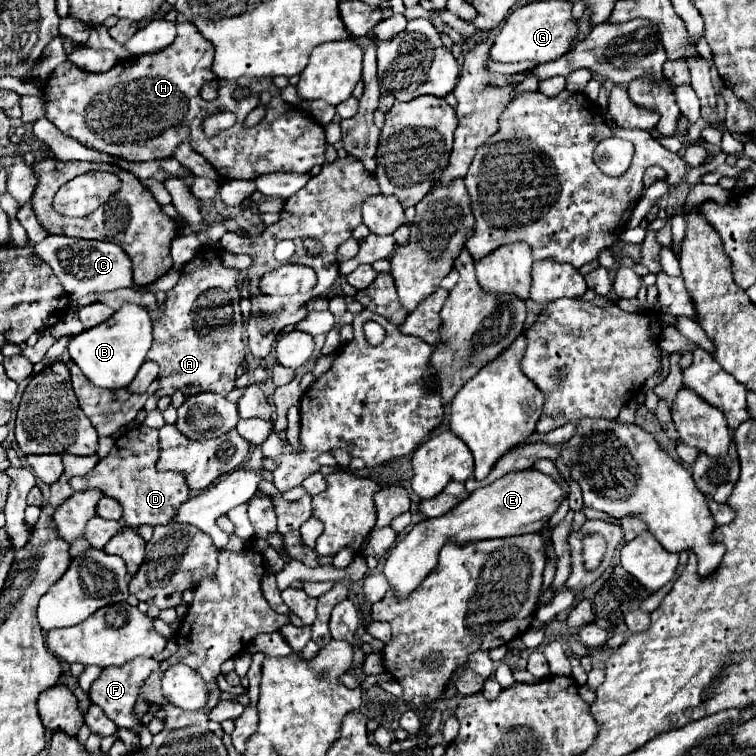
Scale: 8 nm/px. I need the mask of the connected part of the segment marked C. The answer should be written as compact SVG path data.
M48 236L34 246L36 254L54 270L66 294L78 300L92 292L108 292L118 288L130 288L132 282L132 262L128 254L112 242L106 240L80 240L68 236Z

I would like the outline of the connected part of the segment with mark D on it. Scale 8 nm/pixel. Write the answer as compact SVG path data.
M140 424L138 436L136 438L120 438L116 440L114 448L108 452L106 458L102 458L94 470L90 470L84 476L70 478L70 486L74 490L88 490L88 488L98 488L104 496L110 496L120 502L122 506L122 520L128 526L158 526L158 524L168 524L172 516L176 514L178 506L190 498L190 488L184 480L184 474L180 472L170 472L170 474L160 474L156 470L156 462L160 456L160 446L158 446L158 430L148 428Z

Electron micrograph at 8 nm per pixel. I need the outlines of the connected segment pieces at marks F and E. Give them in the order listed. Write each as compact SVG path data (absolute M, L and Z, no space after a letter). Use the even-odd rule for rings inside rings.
M136 658L136 660L132 660L132 662L128 662L128 664L120 666L120 668L106 668L92 682L92 686L90 686L90 700L94 704L98 704L114 724L138 732L138 728L142 726L142 722L134 718L134 704L136 704L136 696L138 696L138 686L152 672L156 672L158 668L160 668L160 664L154 658Z
M522 470L502 476L490 486L478 488L466 500L462 500L456 508L438 518L428 518L418 522L406 536L402 536L394 548L388 550L388 556L382 564L382 574L386 576L396 600L408 598L416 586L434 570L440 548L452 540L458 546L468 542L486 540L486 538L506 538L520 536L528 532L540 532L546 520L554 514L558 504L562 502L564 492L550 476L538 470Z

